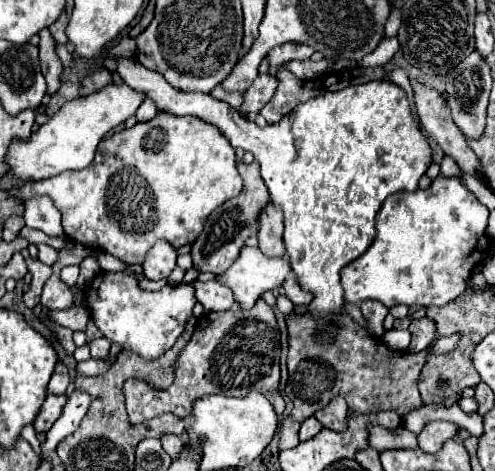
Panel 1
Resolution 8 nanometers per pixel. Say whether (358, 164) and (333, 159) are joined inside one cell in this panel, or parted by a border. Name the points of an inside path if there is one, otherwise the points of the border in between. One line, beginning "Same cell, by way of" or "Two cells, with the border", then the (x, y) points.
Same cell, by way of (343, 150)

